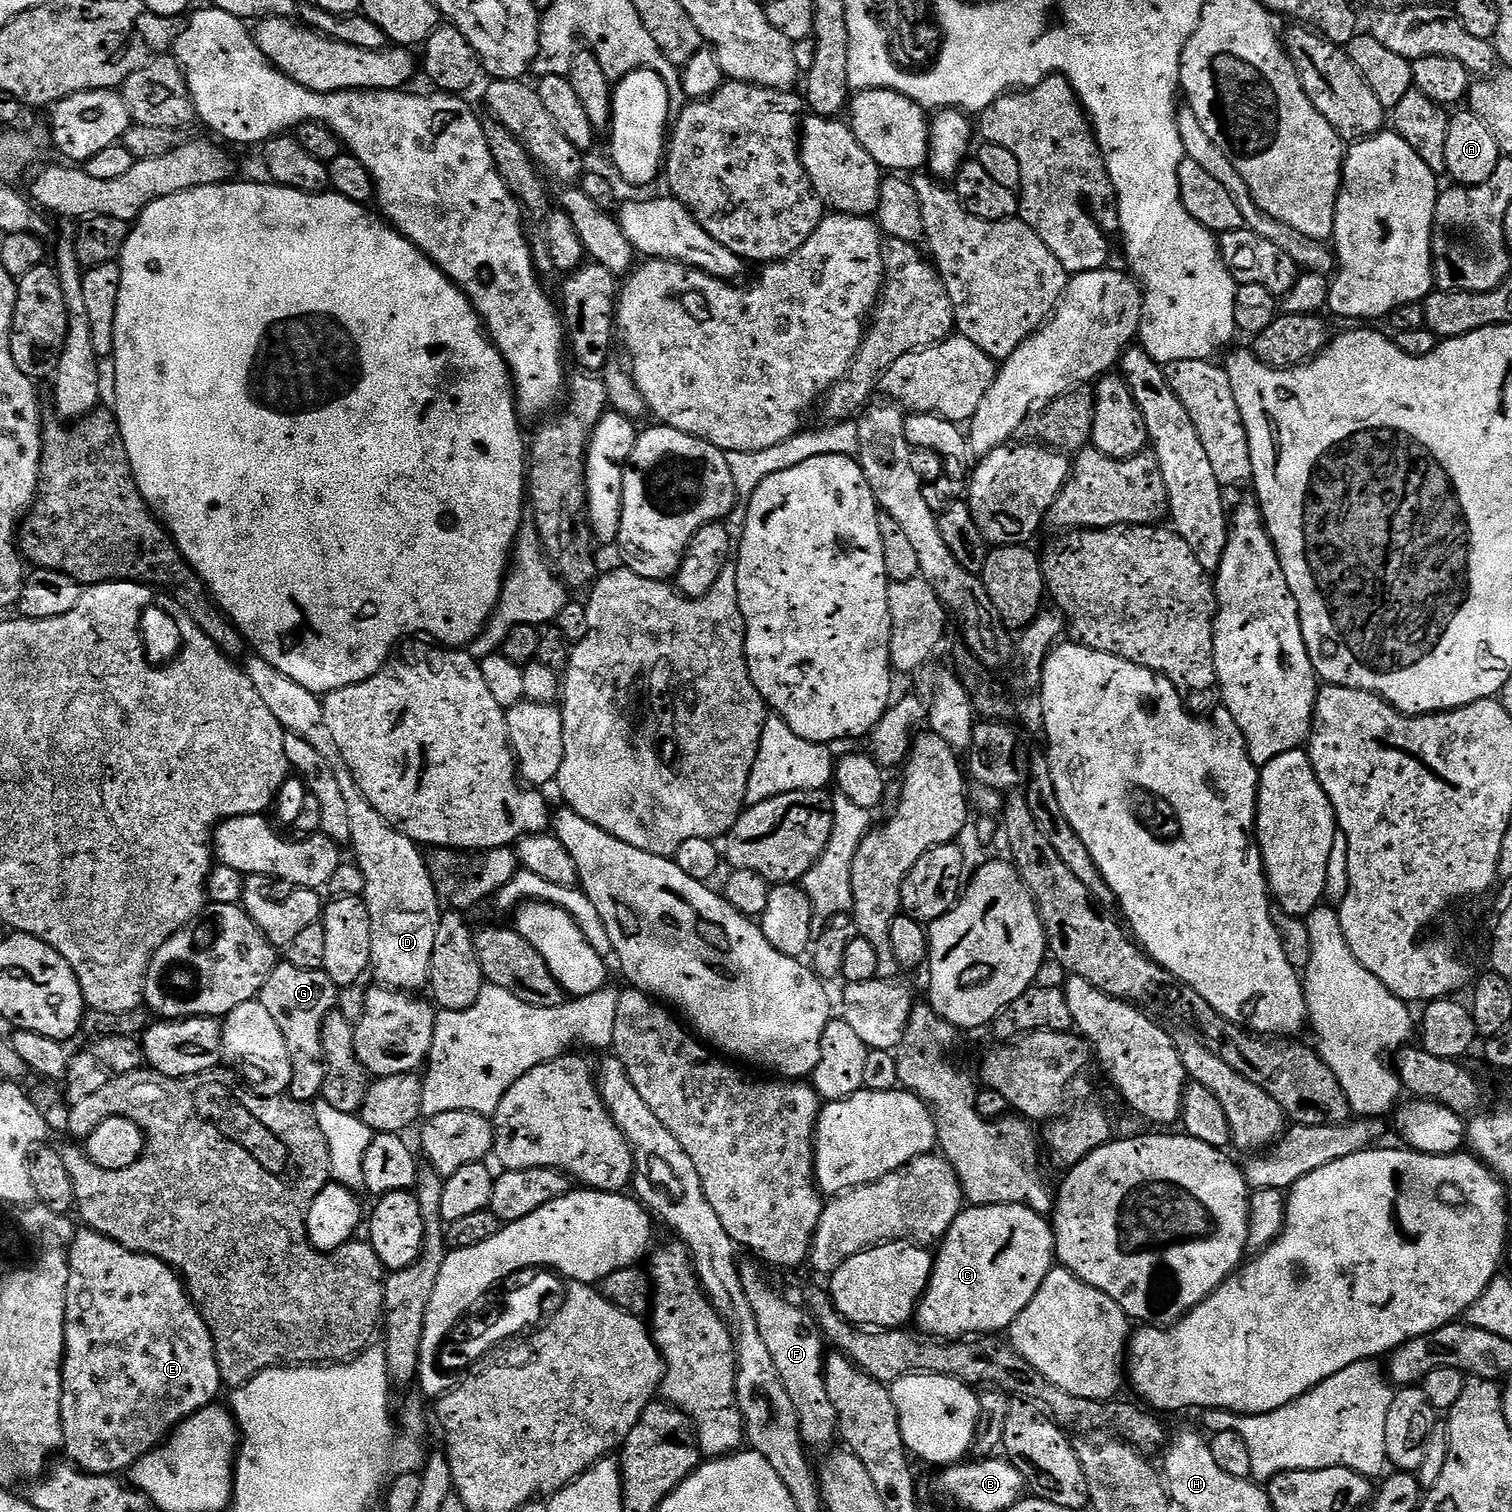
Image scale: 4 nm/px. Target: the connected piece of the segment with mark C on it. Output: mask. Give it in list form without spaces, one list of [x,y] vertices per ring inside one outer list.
[[[991,1204],[990,1206],[965,1207],[958,1214],[958,1218],[954,1218],[950,1230],[944,1235],[944,1239],[939,1241],[938,1248],[940,1250],[939,1252],[937,1250],[933,1259],[931,1282],[928,1284],[923,1298],[917,1304],[914,1318],[916,1323],[918,1322],[916,1324],[917,1329],[925,1335],[951,1341],[968,1338],[973,1334],[1000,1334],[1007,1330],[1014,1322],[1014,1318],[1018,1318],[1018,1314],[1022,1314],[1022,1310],[1026,1310],[1026,1306],[1030,1306],[1030,1298],[1034,1298],[1034,1294],[1038,1294],[1038,1286],[1042,1286],[1046,1274],[1050,1274],[1056,1260],[1056,1236],[1052,1233],[1049,1217],[1040,1216],[1034,1209],[1027,1208],[1025,1204]]]

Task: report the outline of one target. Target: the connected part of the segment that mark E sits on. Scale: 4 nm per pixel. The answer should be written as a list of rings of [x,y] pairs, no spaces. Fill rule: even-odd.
[[[89,1228],[79,1229],[69,1248],[70,1278],[66,1290],[66,1338],[64,1339],[64,1377],[62,1378],[62,1434],[63,1451],[68,1452],[67,1459],[84,1472],[93,1472],[96,1476],[120,1474],[131,1469],[149,1450],[155,1448],[171,1433],[176,1425],[187,1416],[192,1416],[217,1399],[222,1389],[220,1367],[216,1361],[216,1347],[212,1341],[212,1332],[206,1326],[204,1315],[188,1295],[188,1289],[175,1268],[158,1258],[144,1252],[132,1252],[106,1235]]]

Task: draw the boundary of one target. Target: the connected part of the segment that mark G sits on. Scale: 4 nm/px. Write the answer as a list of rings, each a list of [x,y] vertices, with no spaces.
[[[287,962],[277,963],[260,991],[260,1004],[266,1006],[270,1018],[274,1018],[278,1030],[282,1030],[282,1038],[286,1038],[292,1067],[288,1092],[296,1100],[315,1101],[328,1077],[322,1054],[322,1022],[326,1014],[336,1008],[337,995],[336,984],[324,973],[323,967],[303,968]]]

